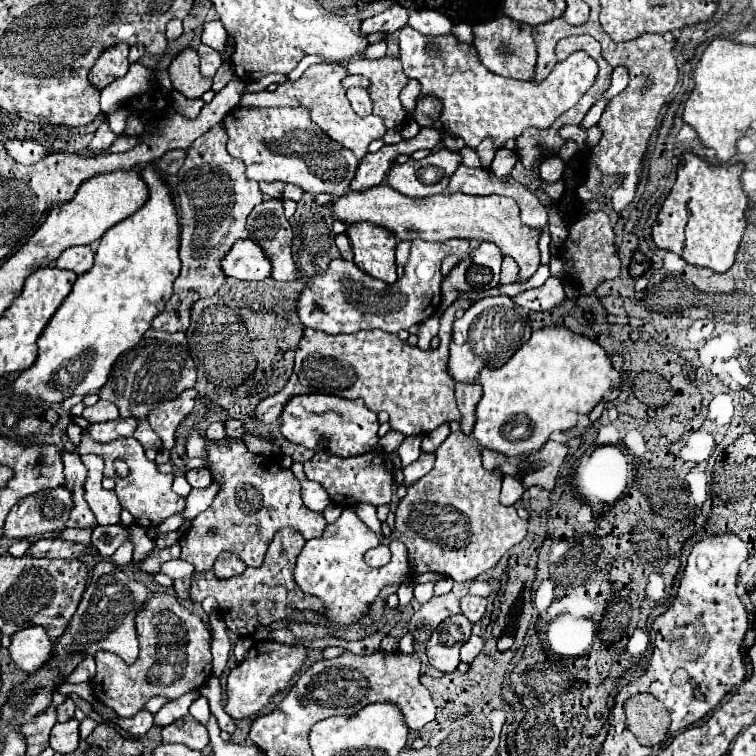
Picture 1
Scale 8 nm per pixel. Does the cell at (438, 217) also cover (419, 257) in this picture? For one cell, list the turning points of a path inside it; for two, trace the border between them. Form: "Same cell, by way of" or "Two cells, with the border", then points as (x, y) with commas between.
Two cells, with the border (411, 241), (420, 239), (428, 242), (442, 243), (451, 239), (462, 239), (469, 240), (473, 243)

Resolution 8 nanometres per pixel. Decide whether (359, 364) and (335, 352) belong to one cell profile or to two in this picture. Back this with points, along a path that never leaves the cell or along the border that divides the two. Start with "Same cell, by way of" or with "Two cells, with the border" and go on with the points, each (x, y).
Same cell, by way of (347, 358)

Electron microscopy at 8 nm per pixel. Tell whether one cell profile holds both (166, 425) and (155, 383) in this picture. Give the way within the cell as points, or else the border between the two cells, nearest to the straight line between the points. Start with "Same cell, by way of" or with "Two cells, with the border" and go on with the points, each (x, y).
Two cells, with the border (163, 448), (162, 440), (158, 438), (158, 435), (152, 430), (148, 422), (148, 412), (156, 404), (173, 400), (186, 390)

